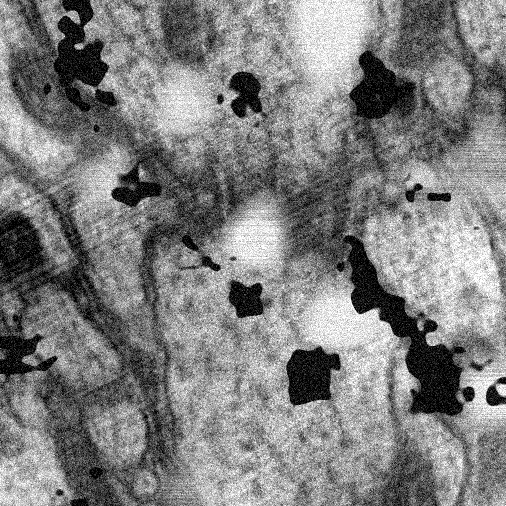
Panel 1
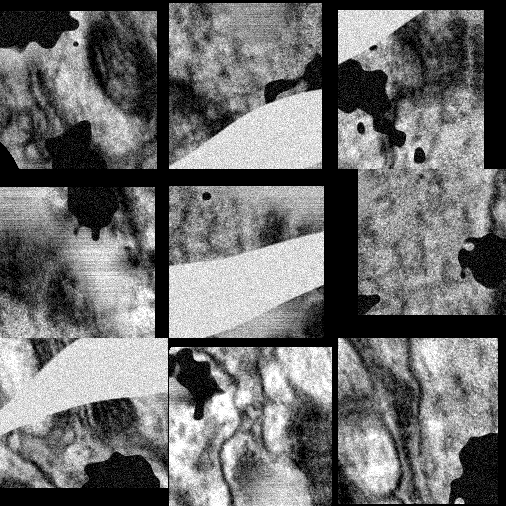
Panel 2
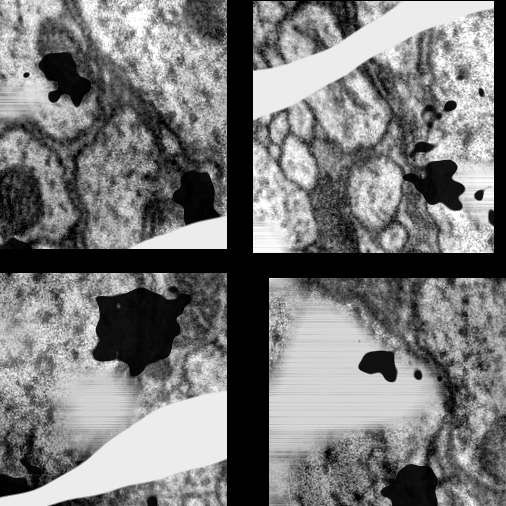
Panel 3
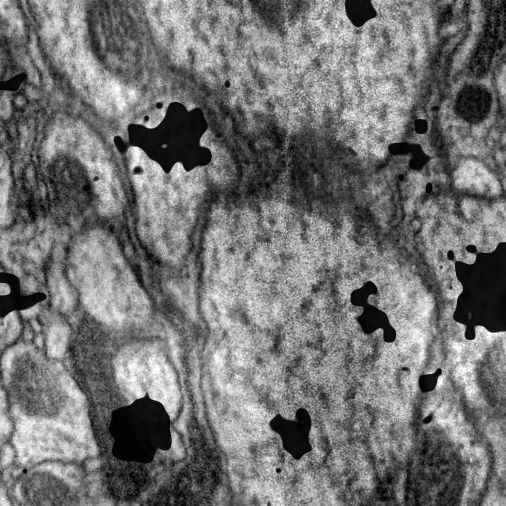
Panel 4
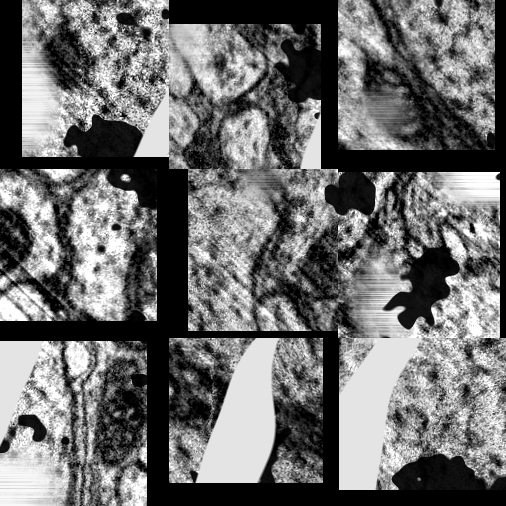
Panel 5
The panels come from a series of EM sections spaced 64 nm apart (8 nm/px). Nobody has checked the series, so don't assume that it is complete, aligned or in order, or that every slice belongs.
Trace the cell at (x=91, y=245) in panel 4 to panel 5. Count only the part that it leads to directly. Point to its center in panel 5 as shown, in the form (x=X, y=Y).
(x=224, y=66)

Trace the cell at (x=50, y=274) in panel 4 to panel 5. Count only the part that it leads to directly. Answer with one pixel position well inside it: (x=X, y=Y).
(x=177, y=81)

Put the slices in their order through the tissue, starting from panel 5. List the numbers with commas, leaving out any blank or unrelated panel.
5, 3, 1, 2, 4

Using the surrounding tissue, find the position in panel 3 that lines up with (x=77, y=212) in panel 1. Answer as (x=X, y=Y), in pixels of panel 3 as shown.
(x=79, y=168)

